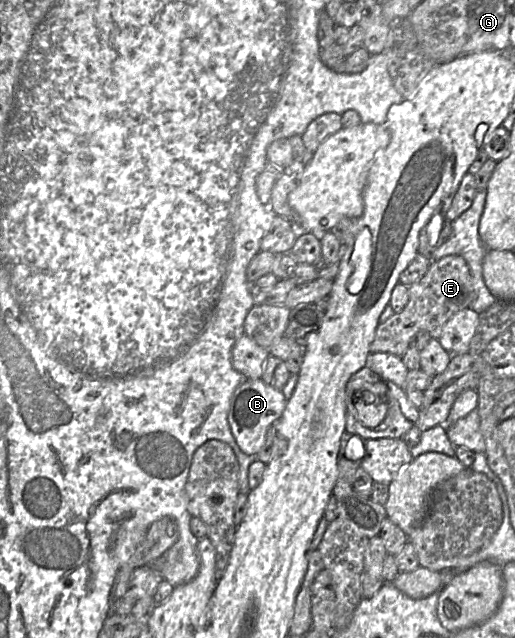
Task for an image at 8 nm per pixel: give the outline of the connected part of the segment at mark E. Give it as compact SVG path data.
M458 255L442 257L433 261L426 274L408 287L408 293L409 300L404 309L378 324L370 352L388 352L401 357L410 340L422 330L428 332L431 338L438 339L444 323L458 311L469 307L474 299L469 266Z

